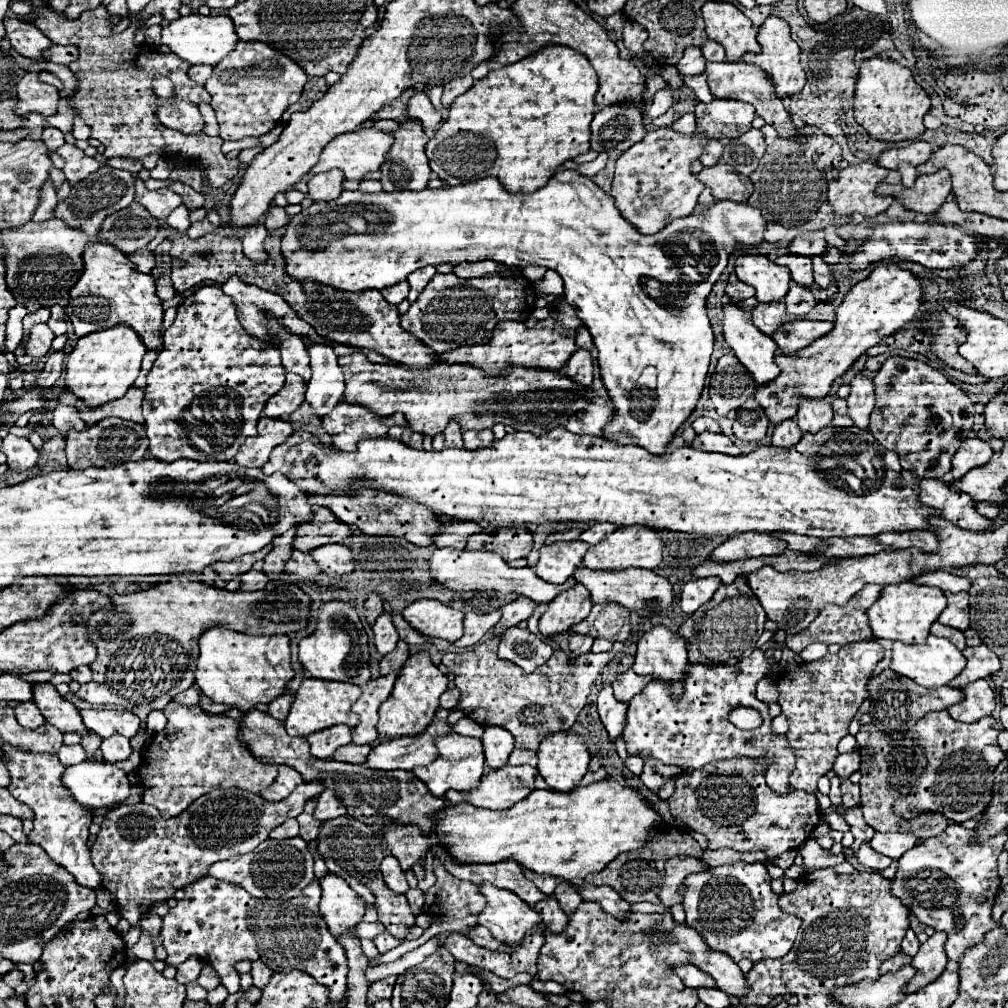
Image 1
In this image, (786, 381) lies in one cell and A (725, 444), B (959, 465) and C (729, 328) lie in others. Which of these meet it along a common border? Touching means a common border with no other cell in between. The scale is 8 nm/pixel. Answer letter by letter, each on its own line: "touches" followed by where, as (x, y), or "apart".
A: apart
B: apart
C: touches (777, 375)

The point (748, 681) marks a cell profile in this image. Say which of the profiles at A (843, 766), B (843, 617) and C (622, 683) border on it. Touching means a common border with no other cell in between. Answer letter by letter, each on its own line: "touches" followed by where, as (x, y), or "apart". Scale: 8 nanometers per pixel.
A: apart
B: apart
C: touches (639, 691)

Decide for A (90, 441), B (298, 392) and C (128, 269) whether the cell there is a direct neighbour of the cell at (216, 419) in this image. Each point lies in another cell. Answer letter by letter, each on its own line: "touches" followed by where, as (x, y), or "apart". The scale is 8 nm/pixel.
A: touches (146, 436)
B: touches (274, 393)
C: touches (162, 343)

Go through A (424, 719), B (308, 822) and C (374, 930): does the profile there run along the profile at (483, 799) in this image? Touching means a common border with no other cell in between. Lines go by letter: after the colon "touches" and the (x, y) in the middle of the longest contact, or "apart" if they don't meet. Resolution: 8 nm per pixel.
A: apart
B: apart
C: apart

